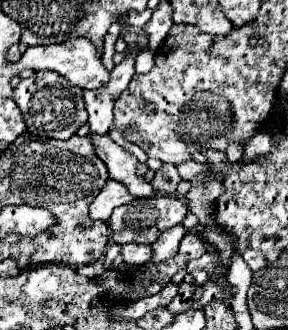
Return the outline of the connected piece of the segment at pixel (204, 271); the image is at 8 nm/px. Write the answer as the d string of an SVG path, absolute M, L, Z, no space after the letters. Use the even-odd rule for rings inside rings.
M203 254L201 258L197 258L197 260L191 260L189 264L187 264L187 274L201 286L201 284L205 284L211 276L213 276L213 272L217 270L217 264L215 264L215 258L213 258L213 254Z

